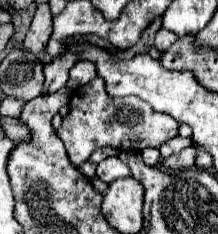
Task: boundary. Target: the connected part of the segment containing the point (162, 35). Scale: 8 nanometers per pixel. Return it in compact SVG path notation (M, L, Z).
M160 28L158 34L156 34L156 40L154 40L154 46L156 46L158 50L166 52L166 50L176 42L176 38L178 38L178 36L174 36L174 32L170 32L170 30L166 30L166 28Z

